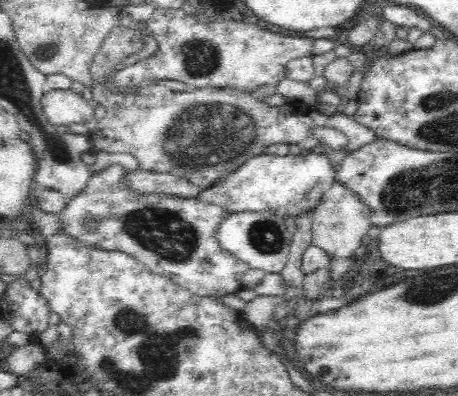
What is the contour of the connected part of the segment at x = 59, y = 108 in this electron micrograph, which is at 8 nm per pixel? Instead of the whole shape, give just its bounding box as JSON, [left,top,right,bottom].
[41,89,94,126]

